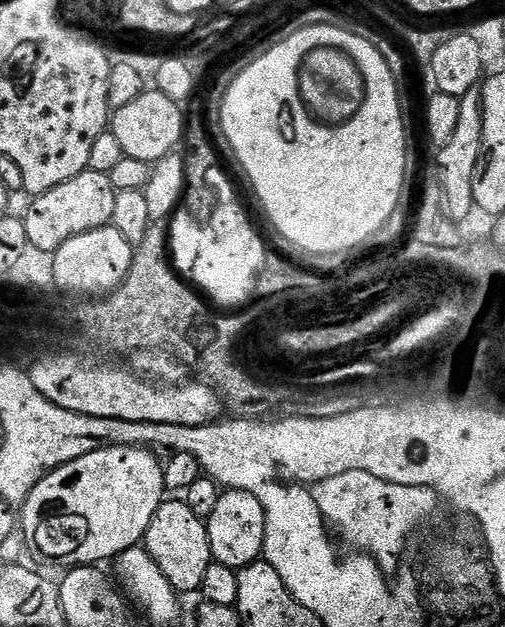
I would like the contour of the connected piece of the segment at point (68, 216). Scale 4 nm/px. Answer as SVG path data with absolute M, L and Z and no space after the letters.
M89 170L78 174L78 178L70 178L70 182L62 182L62 186L54 186L54 190L46 190L46 194L31 197L32 205L22 216L29 245L52 254L62 246L62 242L78 234L109 227L116 194L109 173Z

